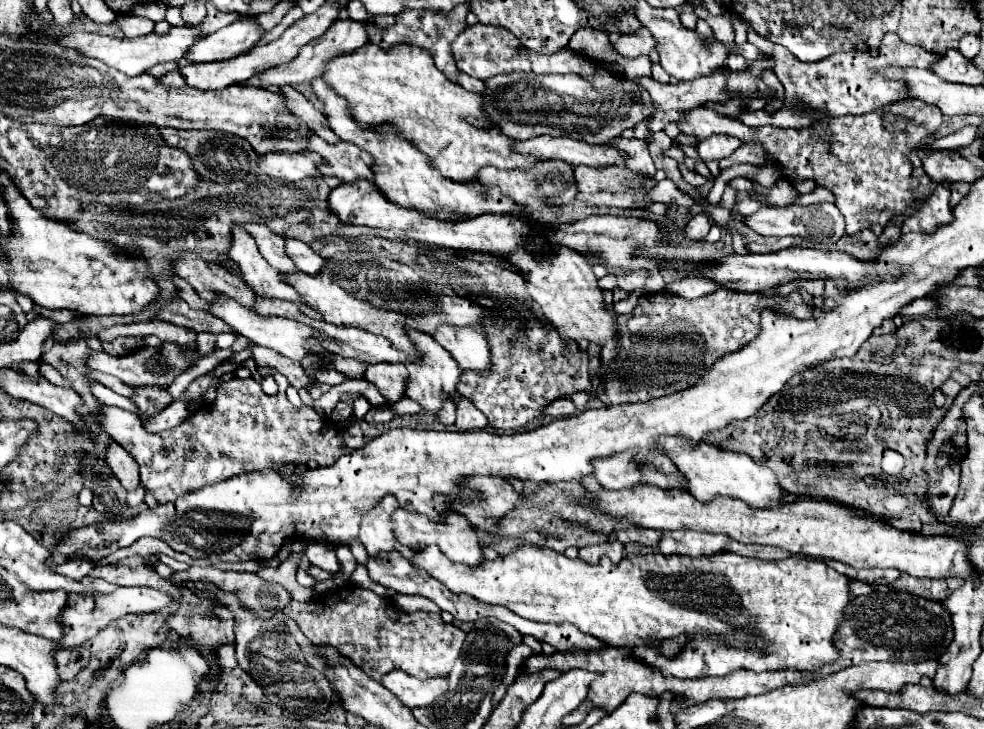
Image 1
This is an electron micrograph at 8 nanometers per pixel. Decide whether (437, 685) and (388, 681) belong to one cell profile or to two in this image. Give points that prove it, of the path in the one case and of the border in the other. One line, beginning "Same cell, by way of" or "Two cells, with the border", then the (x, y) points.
Same cell, by way of (414, 686)

